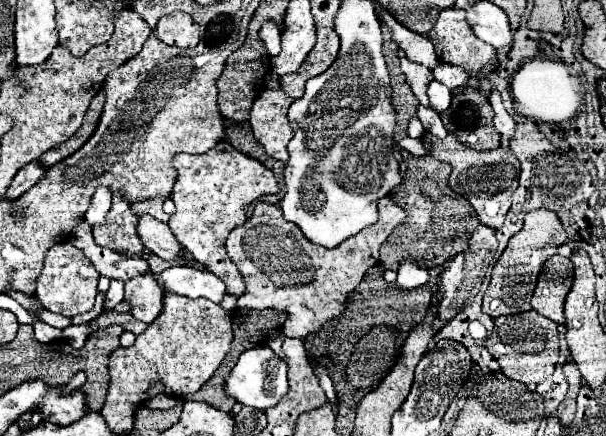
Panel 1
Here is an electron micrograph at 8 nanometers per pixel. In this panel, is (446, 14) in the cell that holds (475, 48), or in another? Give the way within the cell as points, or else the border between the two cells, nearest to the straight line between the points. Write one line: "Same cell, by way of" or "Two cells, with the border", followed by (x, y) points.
Same cell, by way of (455, 34)

